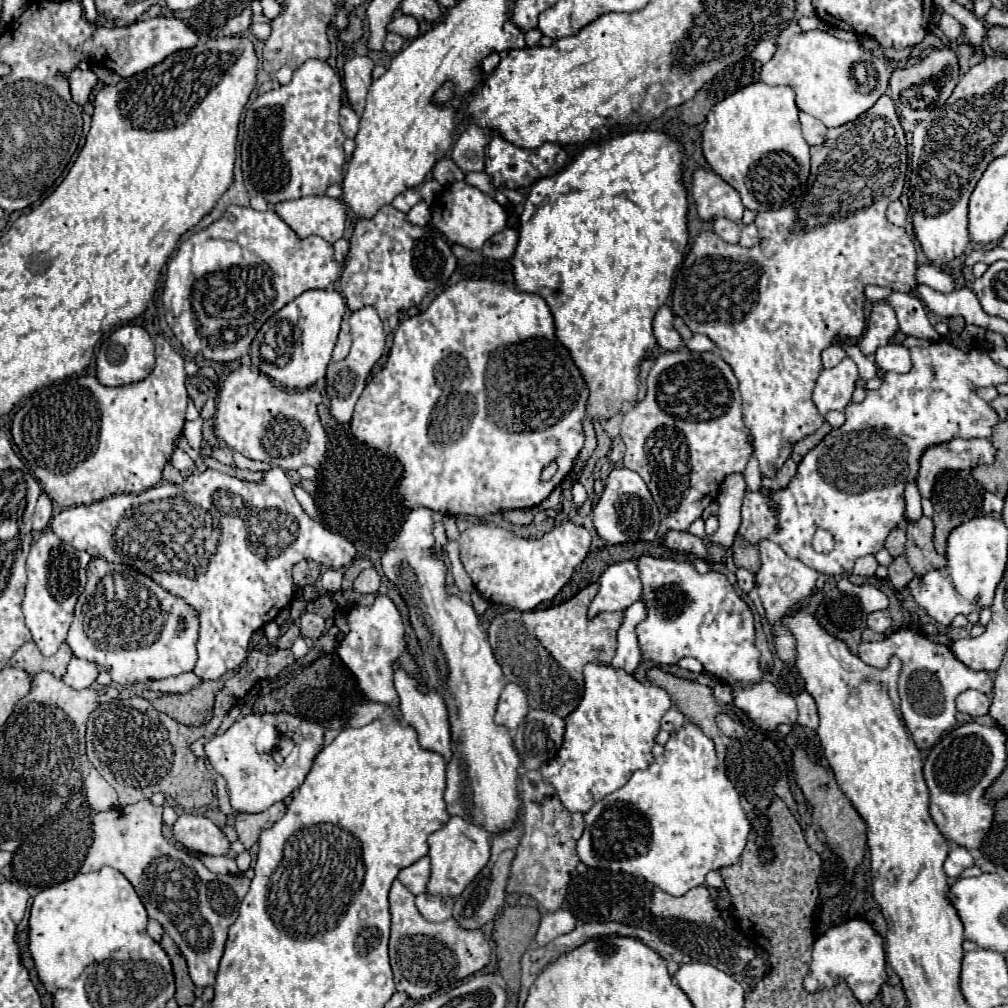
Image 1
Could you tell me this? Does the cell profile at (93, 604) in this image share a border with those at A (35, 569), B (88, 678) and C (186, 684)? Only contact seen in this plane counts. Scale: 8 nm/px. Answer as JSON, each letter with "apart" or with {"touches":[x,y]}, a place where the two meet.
{"A":{"touches":[77,599]},"B":{"touches":[88,660]},"C":{"touches":[169,676]}}

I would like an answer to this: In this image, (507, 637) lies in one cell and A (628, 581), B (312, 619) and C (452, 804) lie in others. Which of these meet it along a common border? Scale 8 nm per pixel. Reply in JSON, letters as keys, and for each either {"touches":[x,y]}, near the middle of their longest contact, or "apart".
{"A":{"touches":[600,612]},"B":"apart","C":{"touches":[493,654]}}

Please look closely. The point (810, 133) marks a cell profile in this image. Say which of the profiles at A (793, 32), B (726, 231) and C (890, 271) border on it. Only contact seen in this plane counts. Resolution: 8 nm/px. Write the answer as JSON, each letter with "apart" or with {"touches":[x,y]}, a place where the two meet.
{"A":{"touches":[814,116]},"B":"apart","C":{"touches":[823,141]}}

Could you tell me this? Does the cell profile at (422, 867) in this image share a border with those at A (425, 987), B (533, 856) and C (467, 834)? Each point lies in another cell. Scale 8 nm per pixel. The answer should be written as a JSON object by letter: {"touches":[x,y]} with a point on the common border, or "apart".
{"A":{"touches":[406,886]},"B":"apart","C":{"touches":[430,872]}}

